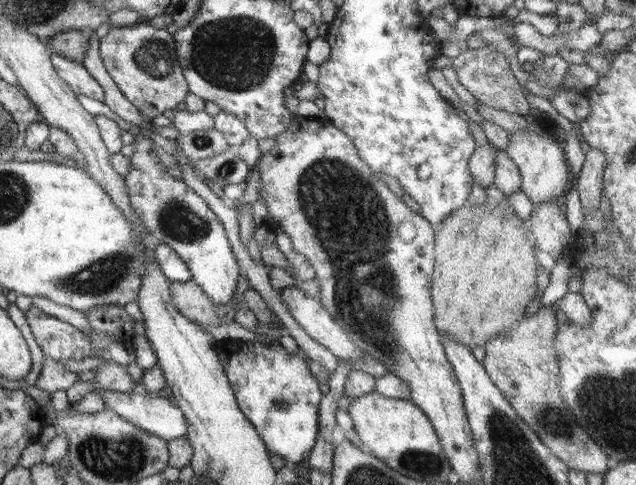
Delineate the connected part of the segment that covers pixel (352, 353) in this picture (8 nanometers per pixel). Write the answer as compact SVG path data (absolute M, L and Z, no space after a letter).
M295 286L281 289L279 294L288 311L305 332L338 359L358 361L366 354L352 343L342 325L335 321L317 298Z

